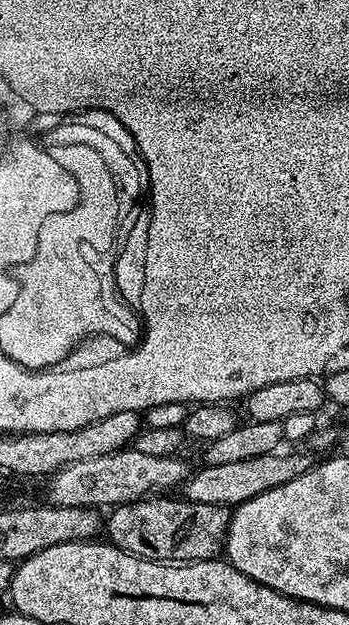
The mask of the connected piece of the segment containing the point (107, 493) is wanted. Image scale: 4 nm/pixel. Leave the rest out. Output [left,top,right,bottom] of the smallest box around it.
[47,446,191,510]

